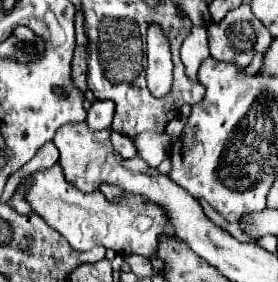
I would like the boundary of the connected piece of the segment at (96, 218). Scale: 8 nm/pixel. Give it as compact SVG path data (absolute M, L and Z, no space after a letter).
M60 165L34 173L28 201L32 209L40 213L48 221L48 225L60 231L78 251L90 251L96 245L104 245L124 255L138 253L150 259L158 250L162 233L174 237L174 229L160 207L144 201L144 197L136 197L130 193L124 193L118 201L108 201L100 191L88 195L80 193L78 189L74 189L72 183L64 179Z

